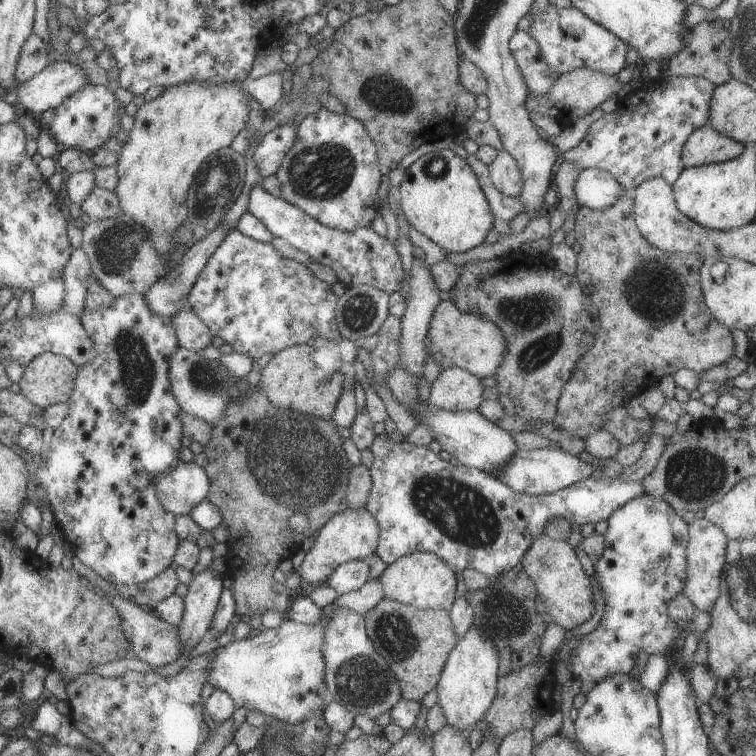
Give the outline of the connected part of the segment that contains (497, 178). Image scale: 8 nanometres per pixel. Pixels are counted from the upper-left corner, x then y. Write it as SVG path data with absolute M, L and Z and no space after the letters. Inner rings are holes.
M501 149L488 164L492 185L506 197L516 197L522 189L522 178L516 160Z

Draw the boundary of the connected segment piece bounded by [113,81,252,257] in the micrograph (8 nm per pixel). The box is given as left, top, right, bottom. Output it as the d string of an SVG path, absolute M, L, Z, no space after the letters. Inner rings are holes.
M238 81L220 82L210 85L202 82L184 82L165 87L160 95L145 101L136 108L133 124L127 134L127 142L117 157L116 173L118 176L113 191L118 196L121 212L131 217L152 240L154 249L162 257L172 253L170 238L186 219L186 194L193 182L203 182L205 176L205 157L219 149L230 146L231 141L245 128L248 114L251 112L249 102L252 96Z

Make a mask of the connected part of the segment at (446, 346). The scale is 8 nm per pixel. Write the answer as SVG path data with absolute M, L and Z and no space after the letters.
M449 300L439 301L436 304L433 316L430 318L428 324L426 337L429 338L429 343L426 344L426 352L441 370L449 367L459 367L467 370L468 373L473 374L478 379L493 376L497 367L500 365L505 350L505 339L498 326L477 315L462 313Z

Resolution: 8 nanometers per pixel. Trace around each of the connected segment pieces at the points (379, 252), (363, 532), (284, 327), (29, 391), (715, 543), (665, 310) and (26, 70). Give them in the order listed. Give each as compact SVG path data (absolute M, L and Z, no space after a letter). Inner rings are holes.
M260 182L252 186L246 207L274 237L283 238L297 250L309 255L313 262L333 269L339 281L351 285L369 285L387 294L400 290L403 268L399 255L385 237L377 235L370 227L340 231L323 226L295 205L269 194Z
M363 506L356 509L347 507L345 510L334 514L318 530L314 543L303 555L299 555L295 564L295 571L305 582L315 586L321 585L325 579L341 563L364 559L374 553L379 538L379 527L371 513Z
M236 228L227 232L223 237L223 240L217 245L217 248L205 263L203 270L197 275L196 281L188 294L187 300L188 302L186 306L205 323L205 326L207 326L212 336L219 336L224 343L231 346L233 351L240 355L245 355L254 361L260 356L263 356L266 352L274 355L277 351L293 345L309 345L310 347L322 347L323 345L327 345L337 347L337 343L342 339L338 332L337 321L334 315L337 298L331 291L331 285L319 280L311 272L311 269L303 265L303 263L297 263L293 261L293 259L284 258L281 253L271 245L271 243L256 241L255 239L249 238L244 234L241 234Z
M41 353L25 366L18 380L20 393L42 408L67 401L74 387L78 366L69 358L53 353Z
M694 518L688 524L689 540L686 546L686 577L682 593L691 601L695 610L706 615L720 593L721 571L725 562L728 538L723 531L707 519Z
M621 195L611 206L601 210L578 207L577 217L573 225L574 240L581 246L581 250L576 253L576 269L574 275L579 286L582 287L582 291L591 299L593 306L597 309L600 320L600 330L596 335L594 343L589 347L589 350L586 350L585 354L582 354L582 357L576 362L569 380L562 386L558 401L556 402L556 413L553 417L552 425L557 428L557 430L565 430L565 432L568 432L571 436L578 436L583 440L596 430L601 429L604 421L607 420L617 408L623 408L631 398L638 396L638 392L645 390L645 388L655 386L660 378L665 378L666 374L673 376L674 372L678 370L689 369L699 375L712 366L724 363L725 360L733 354L731 330L723 326L720 322L717 322L704 303L703 293L700 287L700 268L703 259L695 253L671 254L650 245L637 230L636 224L634 223L632 206L633 201L630 195Z
M31 33L22 44L16 62L15 80L18 83L29 80L34 74L41 72L51 61L47 55L46 43L35 33Z

